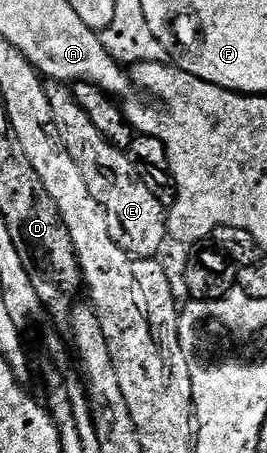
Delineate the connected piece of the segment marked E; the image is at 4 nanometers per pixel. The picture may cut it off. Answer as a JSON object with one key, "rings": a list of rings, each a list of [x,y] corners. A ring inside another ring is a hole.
{"rings":[[[48,79],[45,80],[44,90],[46,99],[50,99],[52,124],[56,136],[60,138],[70,159],[78,163],[78,171],[82,171],[82,179],[86,179],[90,195],[106,203],[110,235],[114,243],[118,243],[118,247],[122,247],[133,257],[155,258],[164,241],[169,240],[166,207],[154,195],[154,191],[146,187],[131,156],[104,138],[103,131],[92,122],[95,121],[93,114],[85,111],[80,105],[71,84]]]}

